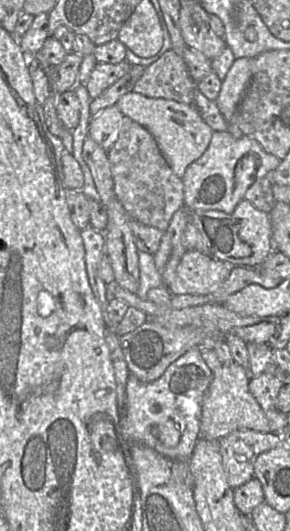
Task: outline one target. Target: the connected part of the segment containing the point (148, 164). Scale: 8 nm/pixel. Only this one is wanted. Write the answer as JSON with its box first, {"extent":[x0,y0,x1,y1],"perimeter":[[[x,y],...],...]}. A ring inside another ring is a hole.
{"extent":[107,117,184,231],"perimeter":[[[124,117],[118,139],[107,151],[115,197],[128,215],[149,227],[166,231],[173,214],[184,207],[183,180],[170,167],[152,134]]]}

